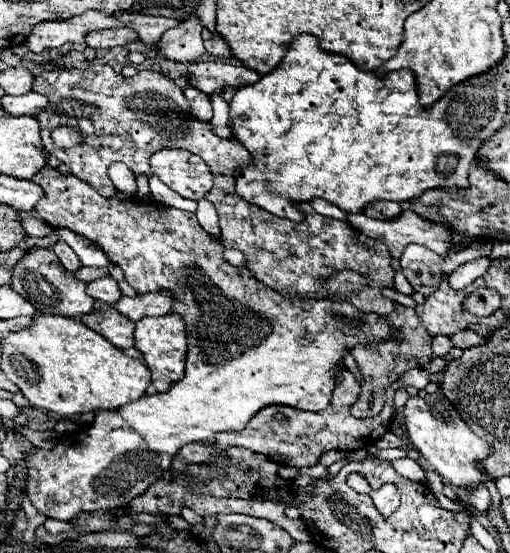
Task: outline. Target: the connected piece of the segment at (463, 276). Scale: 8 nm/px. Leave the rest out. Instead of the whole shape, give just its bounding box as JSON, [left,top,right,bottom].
[449,256,491,290]

